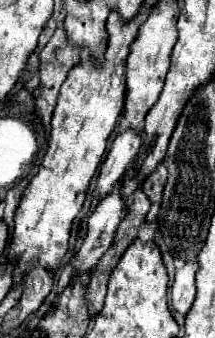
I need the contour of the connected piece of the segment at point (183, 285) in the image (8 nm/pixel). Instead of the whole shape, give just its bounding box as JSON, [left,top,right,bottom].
[170,262,198,314]

